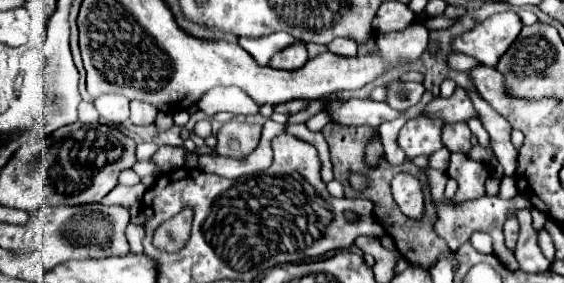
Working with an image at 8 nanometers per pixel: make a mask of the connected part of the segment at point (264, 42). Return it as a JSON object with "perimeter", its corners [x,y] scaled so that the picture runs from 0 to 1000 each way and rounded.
{"perimeter":[[[502,110],[484,117],[484,124],[473,124],[473,131],[456,131],[456,138],[449,138],[449,131],[424,131],[424,159],[427,159],[459,230],[473,230],[477,208],[480,208],[488,187],[495,187],[495,180],[502,180],[502,173],[523,159],[523,152],[527,152],[527,138],[516,131],[512,117],[502,117]]]}

